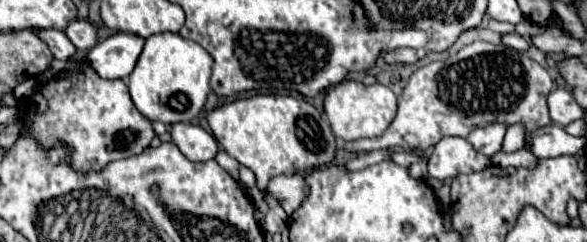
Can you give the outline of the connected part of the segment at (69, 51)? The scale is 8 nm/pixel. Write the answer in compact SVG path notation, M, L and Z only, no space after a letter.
M32 27L30 31L34 31L50 47L50 51L56 59L68 61L70 57L74 57L76 47L70 43L70 39L62 31L38 31L38 27Z

